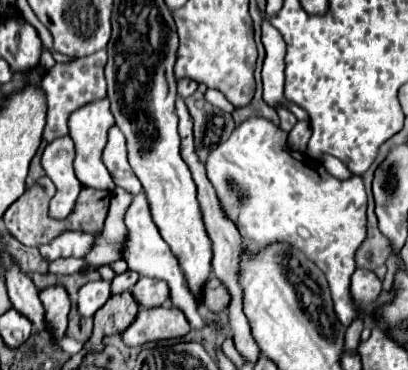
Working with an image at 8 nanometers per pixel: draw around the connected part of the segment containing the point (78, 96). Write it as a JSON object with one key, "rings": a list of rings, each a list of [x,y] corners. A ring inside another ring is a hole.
{"rings":[[[106,49],[96,51],[82,59],[74,59],[70,63],[56,63],[44,73],[42,81],[38,83],[38,87],[46,93],[46,127],[44,127],[42,139],[54,141],[58,137],[66,137],[68,135],[66,121],[70,119],[70,113],[74,113],[84,103],[106,97],[104,65],[106,65]]]}

